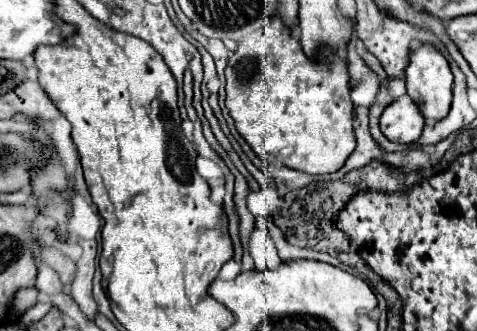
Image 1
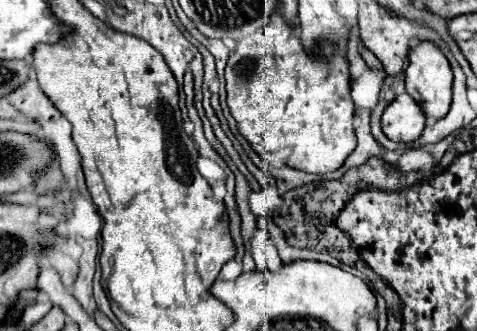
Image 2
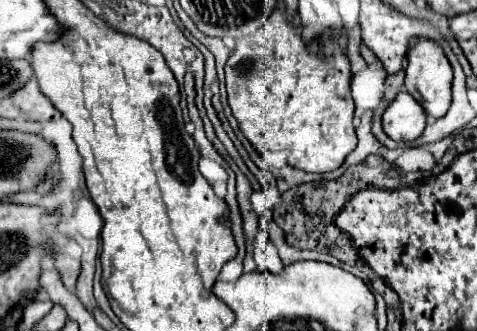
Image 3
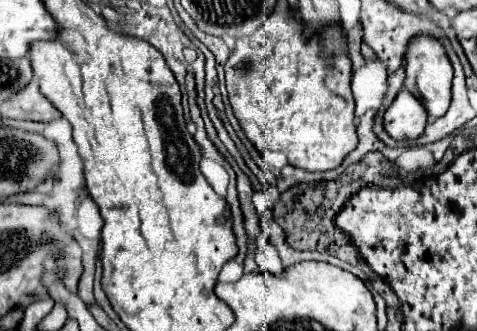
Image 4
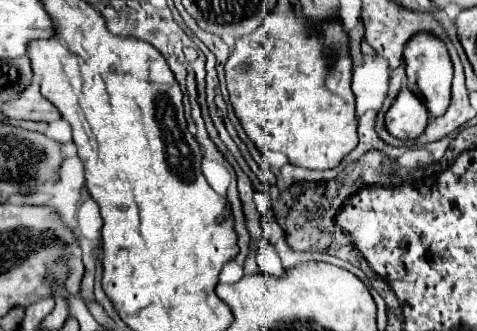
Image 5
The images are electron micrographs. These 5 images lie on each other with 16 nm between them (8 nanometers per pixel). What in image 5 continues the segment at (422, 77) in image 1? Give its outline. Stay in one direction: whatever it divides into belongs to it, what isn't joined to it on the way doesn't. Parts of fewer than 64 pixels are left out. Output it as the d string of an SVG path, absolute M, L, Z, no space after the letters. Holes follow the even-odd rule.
M418 32L412 40L408 40L408 48L404 48L404 62L406 62L408 88L422 98L432 118L444 114L450 104L450 86L452 86L452 60L446 44L430 32Z

